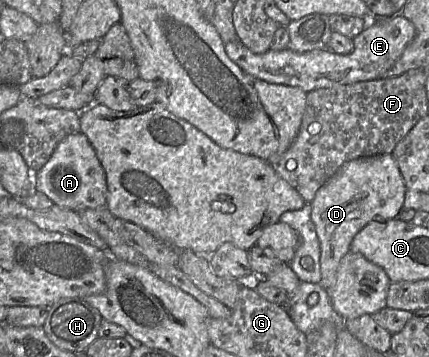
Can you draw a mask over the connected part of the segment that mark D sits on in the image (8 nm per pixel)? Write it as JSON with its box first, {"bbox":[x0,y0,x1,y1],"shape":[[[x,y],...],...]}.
{"bbox":[311,154,407,296],"shape":[[[392,154],[359,157],[345,163],[316,192],[311,219],[320,243],[319,285],[329,296],[336,282],[341,259],[350,251],[354,236],[369,222],[395,219],[400,213],[407,187]]]}

